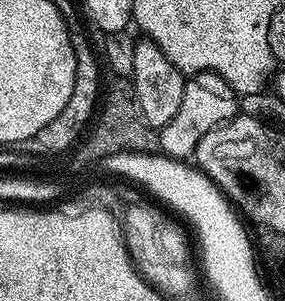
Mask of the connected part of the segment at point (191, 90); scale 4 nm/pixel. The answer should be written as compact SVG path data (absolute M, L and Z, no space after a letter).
M200 71L198 74L185 78L182 105L178 105L178 113L170 117L165 127L159 128L158 147L172 159L188 161L195 156L198 141L223 123L229 123L238 114L238 96L236 90L228 82L213 71Z

